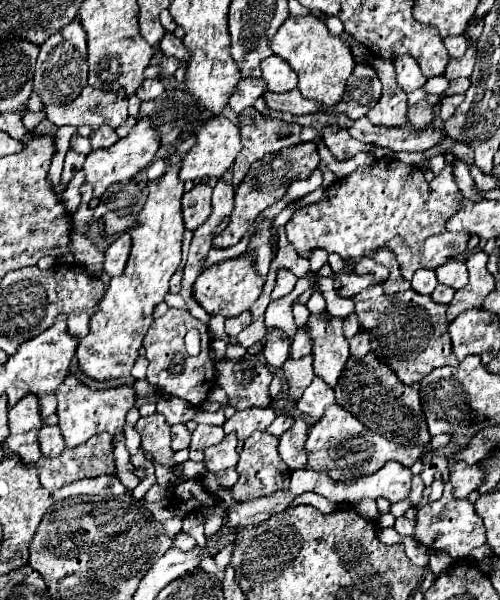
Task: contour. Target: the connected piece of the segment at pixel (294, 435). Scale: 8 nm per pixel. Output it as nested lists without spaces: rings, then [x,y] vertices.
[[[302,418],[294,422],[294,428],[288,430],[288,434],[280,436],[278,452],[290,470],[300,470],[306,466],[306,450],[304,450],[306,436],[308,436],[308,424]]]

